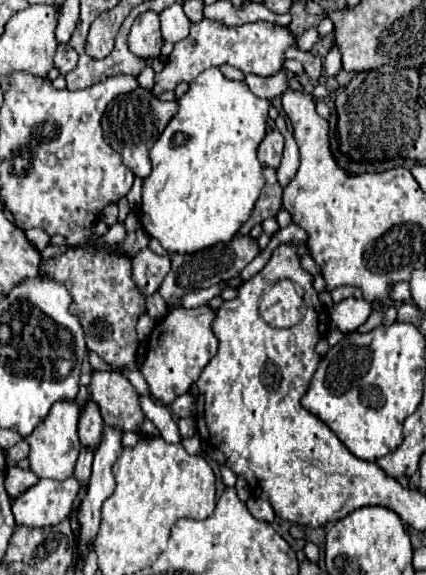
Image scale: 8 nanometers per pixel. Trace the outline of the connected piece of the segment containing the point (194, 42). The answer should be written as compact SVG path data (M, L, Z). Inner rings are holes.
M204 18L202 22L192 24L188 38L174 44L172 54L168 56L168 62L160 72L156 72L156 84L152 88L152 96L160 96L166 90L174 90L180 82L194 80L200 72L204 72L210 66L222 66L230 64L244 74L256 74L256 76L274 76L282 70L284 52L288 46L294 44L294 38L288 28L270 24L270 22L254 22L244 26L226 26L216 20Z

